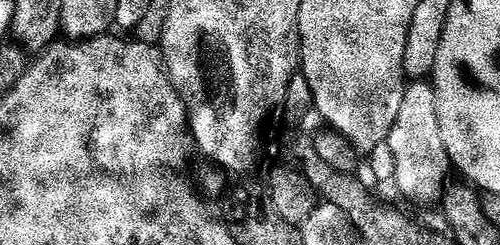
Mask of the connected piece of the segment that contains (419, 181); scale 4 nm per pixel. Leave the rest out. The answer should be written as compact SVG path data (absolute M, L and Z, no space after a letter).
M425 79L406 82L403 102L399 105L399 113L395 113L387 142L395 157L392 182L397 183L398 189L409 199L436 200L446 182L445 174L451 171L451 164L439 134L439 117L435 117L432 82Z

